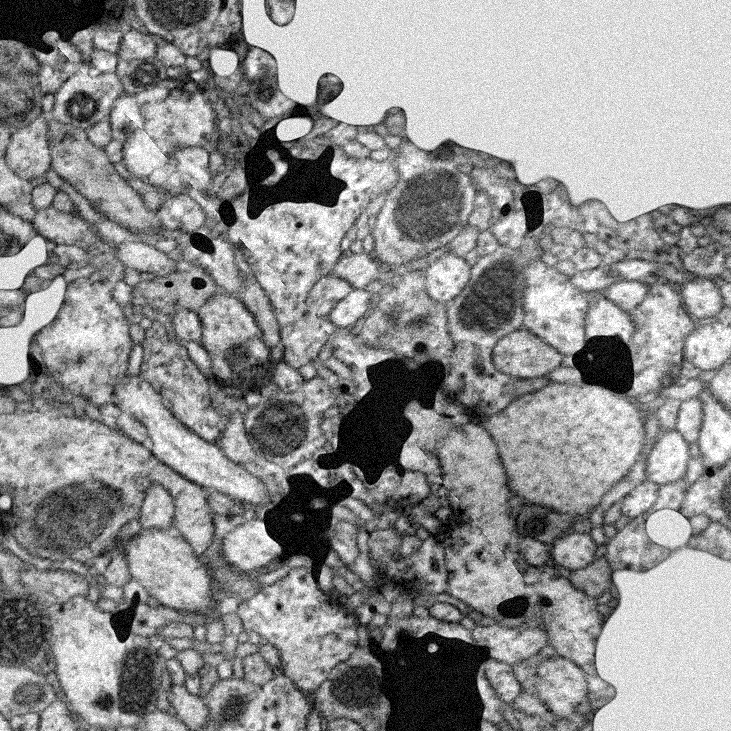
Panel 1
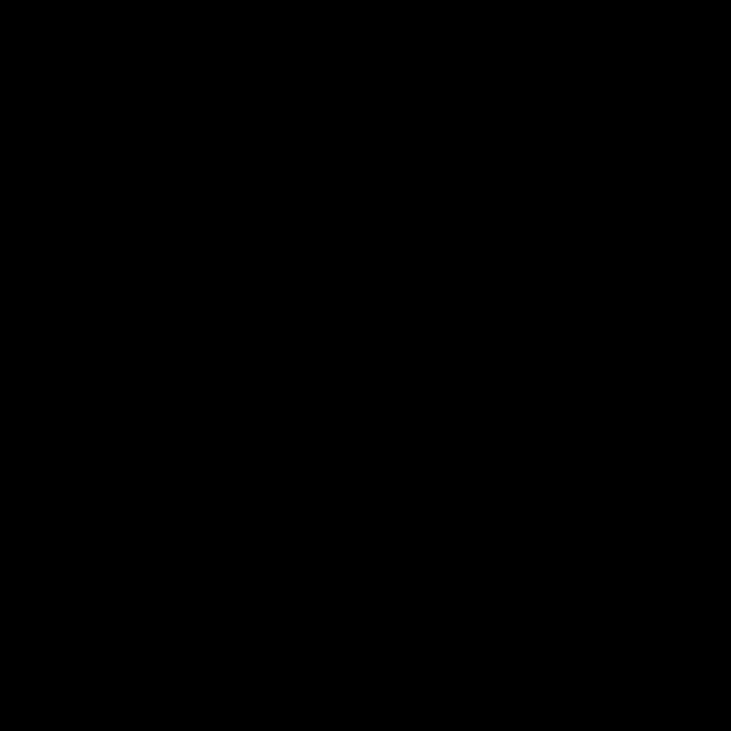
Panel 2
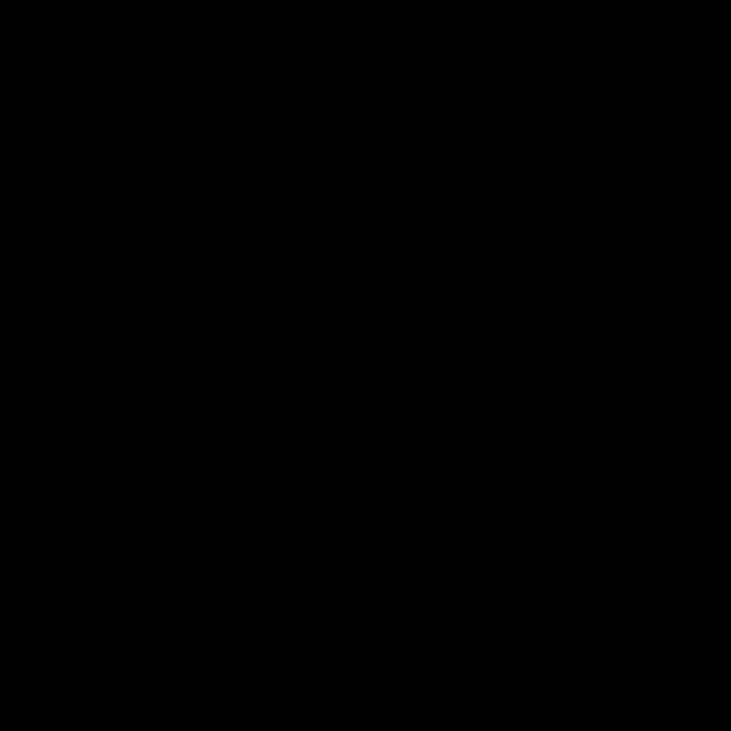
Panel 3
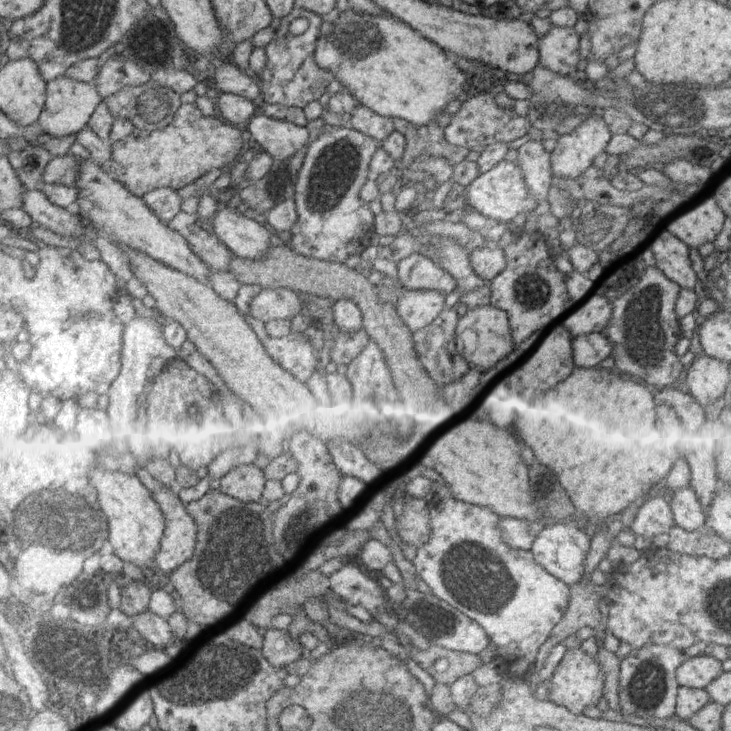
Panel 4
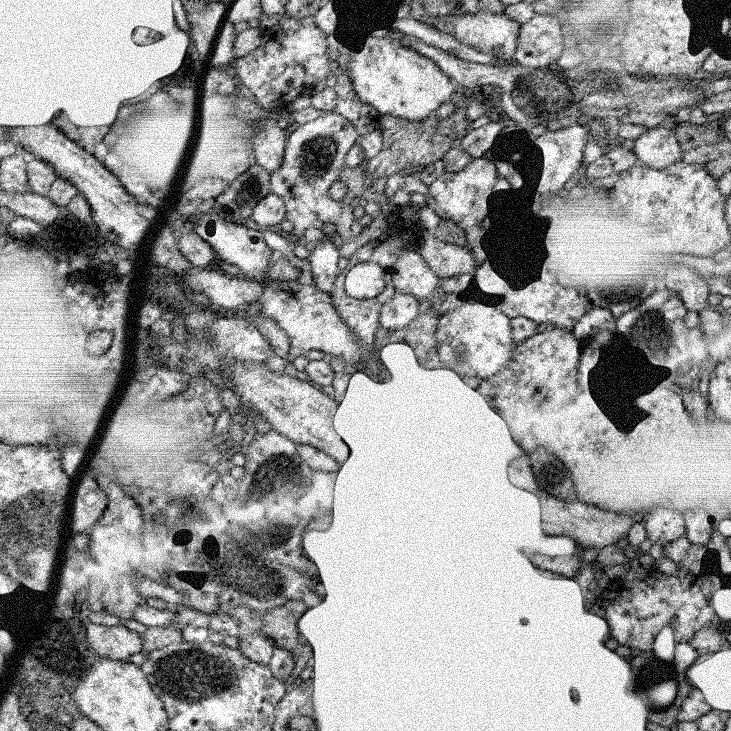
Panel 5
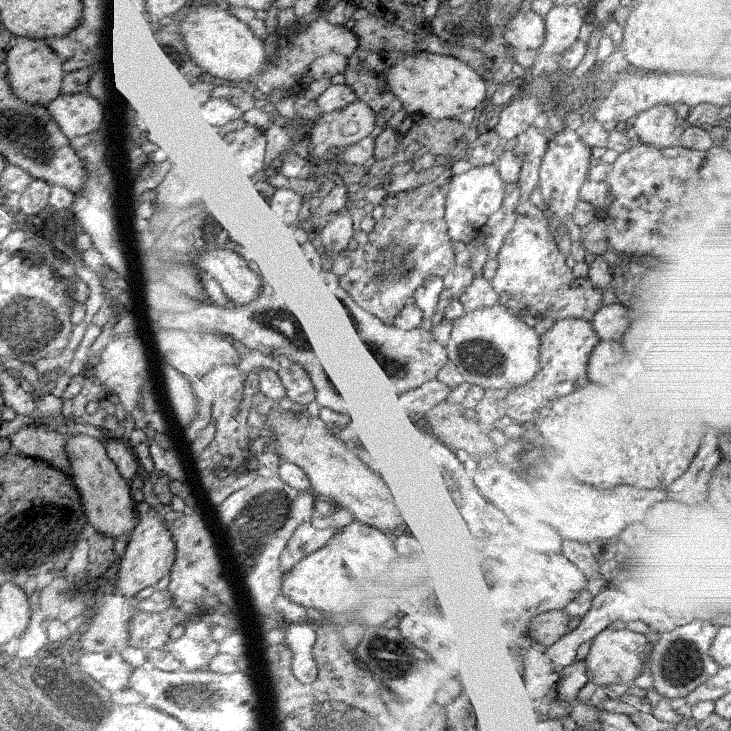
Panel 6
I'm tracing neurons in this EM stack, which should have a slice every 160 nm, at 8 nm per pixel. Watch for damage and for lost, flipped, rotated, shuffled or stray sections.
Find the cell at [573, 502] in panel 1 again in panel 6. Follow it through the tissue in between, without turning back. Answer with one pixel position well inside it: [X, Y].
[618, 426]

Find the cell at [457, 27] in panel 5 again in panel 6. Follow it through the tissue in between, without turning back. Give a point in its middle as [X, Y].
[526, 30]

